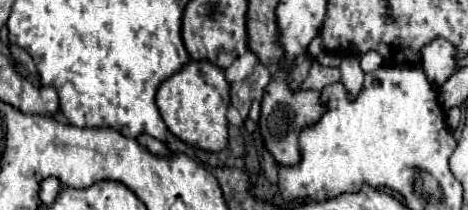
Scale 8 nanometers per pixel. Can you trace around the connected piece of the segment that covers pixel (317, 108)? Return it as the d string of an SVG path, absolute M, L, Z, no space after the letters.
M276 72L264 92L264 100L262 100L262 114L260 114L260 132L262 138L266 142L266 148L272 152L272 156L276 158L278 164L296 164L300 160L300 152L298 152L298 132L308 126L314 124L320 116L322 116L324 108L320 104L320 94L318 92L290 92L288 84L286 84L286 74L284 72Z

